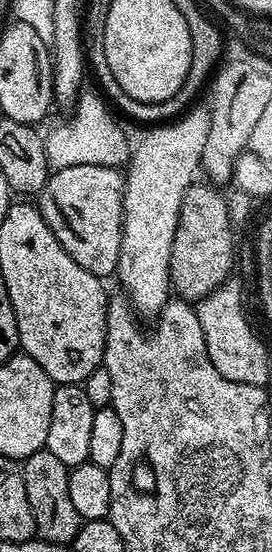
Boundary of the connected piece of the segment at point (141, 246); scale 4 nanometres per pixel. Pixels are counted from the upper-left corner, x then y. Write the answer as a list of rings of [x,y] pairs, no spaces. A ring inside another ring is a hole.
[[[206,108],[195,109],[184,112],[178,119],[172,120],[170,123],[159,123],[151,129],[139,141],[139,146],[134,146],[133,152],[130,154],[129,160],[125,165],[125,180],[123,183],[123,238],[121,239],[121,255],[119,256],[119,268],[117,270],[117,278],[123,284],[122,292],[131,303],[131,308],[136,314],[151,313],[150,315],[158,315],[163,310],[163,304],[172,296],[173,286],[171,283],[171,252],[173,251],[173,235],[177,231],[177,219],[179,218],[179,208],[185,199],[185,191],[189,191],[189,187],[196,184],[197,177],[195,172],[200,172],[203,164],[203,152],[205,151],[205,139],[209,135],[209,123],[211,122],[211,114]]]

